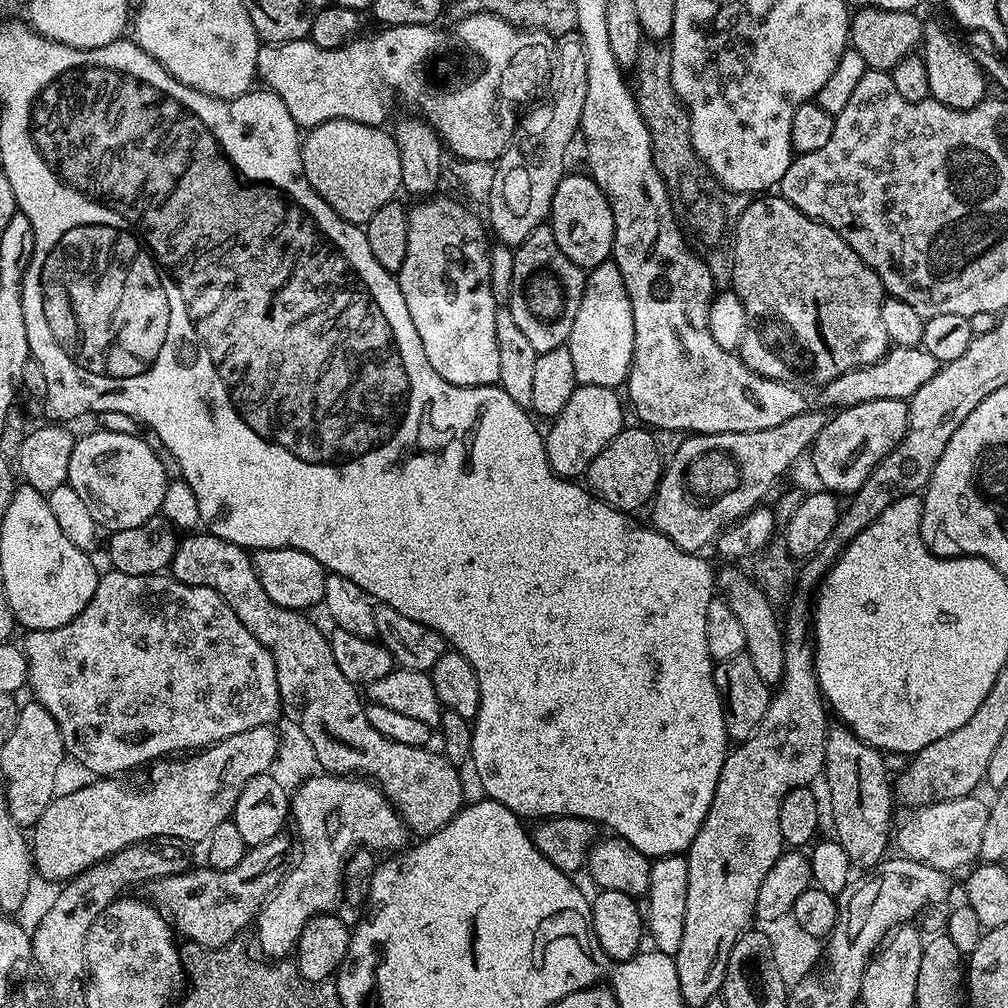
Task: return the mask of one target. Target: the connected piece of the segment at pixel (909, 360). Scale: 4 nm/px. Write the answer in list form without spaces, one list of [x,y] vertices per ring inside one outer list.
[[[923,346],[918,348],[889,347],[887,354],[878,362],[868,364],[865,368],[855,368],[838,378],[834,378],[827,389],[828,400],[836,404],[837,409],[858,406],[862,402],[875,400],[909,401],[919,387],[926,386],[930,378],[940,368],[940,361],[934,358]]]

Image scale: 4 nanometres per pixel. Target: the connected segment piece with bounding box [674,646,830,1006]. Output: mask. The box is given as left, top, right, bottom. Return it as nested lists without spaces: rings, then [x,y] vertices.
[[[806,646],[800,655],[785,649],[784,673],[778,687],[771,693],[766,714],[762,714],[758,730],[754,730],[750,738],[739,741],[724,757],[722,774],[718,774],[710,810],[686,853],[686,930],[682,930],[682,946],[678,946],[674,957],[678,970],[678,986],[682,990],[685,1005],[703,1006],[724,987],[730,950],[734,950],[734,942],[749,927],[748,919],[751,921],[755,917],[762,878],[770,874],[770,866],[778,862],[786,848],[778,830],[778,810],[782,806],[782,798],[786,798],[790,790],[811,785],[823,773],[826,738],[830,727],[828,716],[830,720],[829,709],[820,695],[813,649]]]

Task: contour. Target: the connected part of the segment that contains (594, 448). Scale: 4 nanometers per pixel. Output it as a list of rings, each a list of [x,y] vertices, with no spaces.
[[[581,384],[574,394],[570,394],[570,402],[562,406],[560,413],[551,421],[552,429],[544,436],[548,461],[558,476],[580,478],[585,475],[592,459],[625,427],[623,407],[621,393],[606,386]]]

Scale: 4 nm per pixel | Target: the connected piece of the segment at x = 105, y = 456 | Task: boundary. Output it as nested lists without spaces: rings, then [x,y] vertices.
[[[95,431],[89,436],[81,435],[72,447],[66,483],[82,498],[101,529],[108,528],[107,531],[113,533],[142,526],[159,513],[162,494],[166,494],[170,479],[169,473],[164,473],[161,453],[140,440],[139,435]]]

